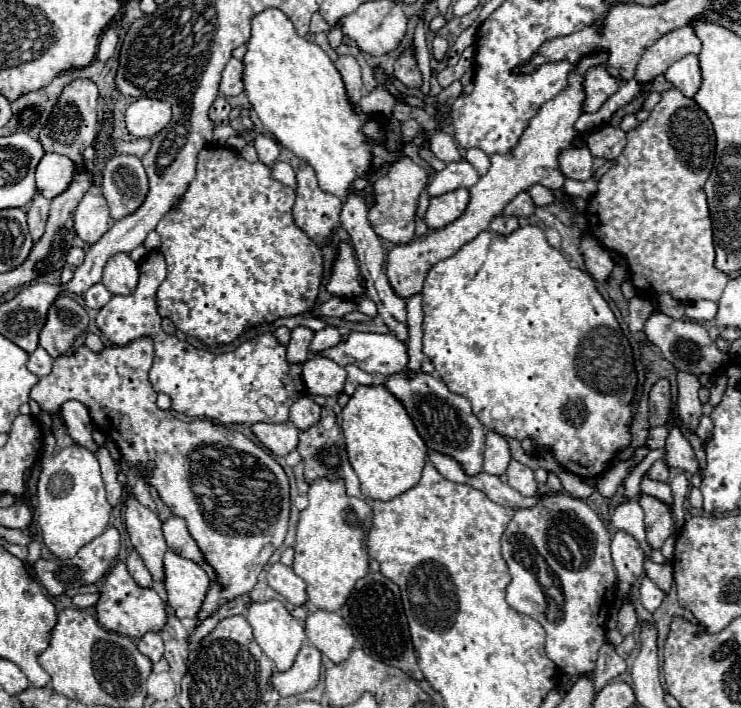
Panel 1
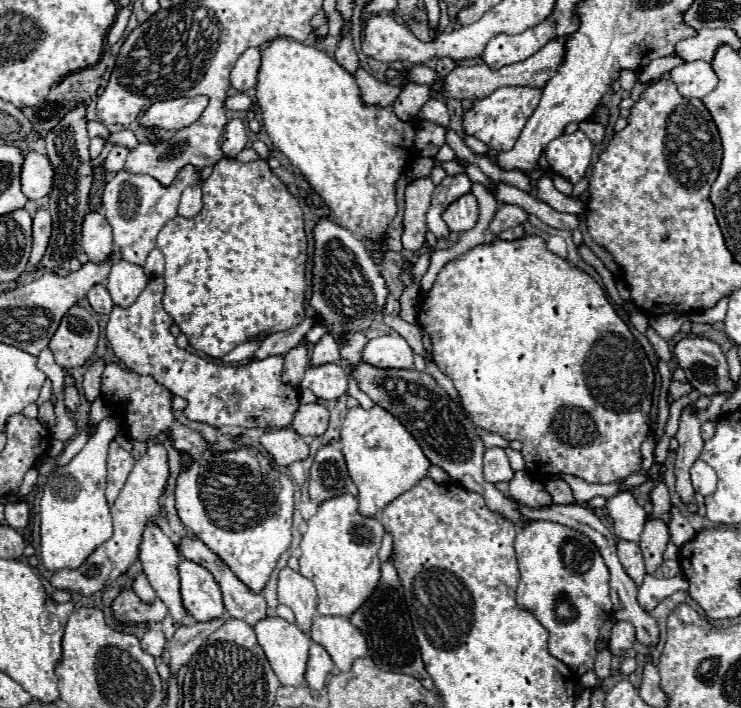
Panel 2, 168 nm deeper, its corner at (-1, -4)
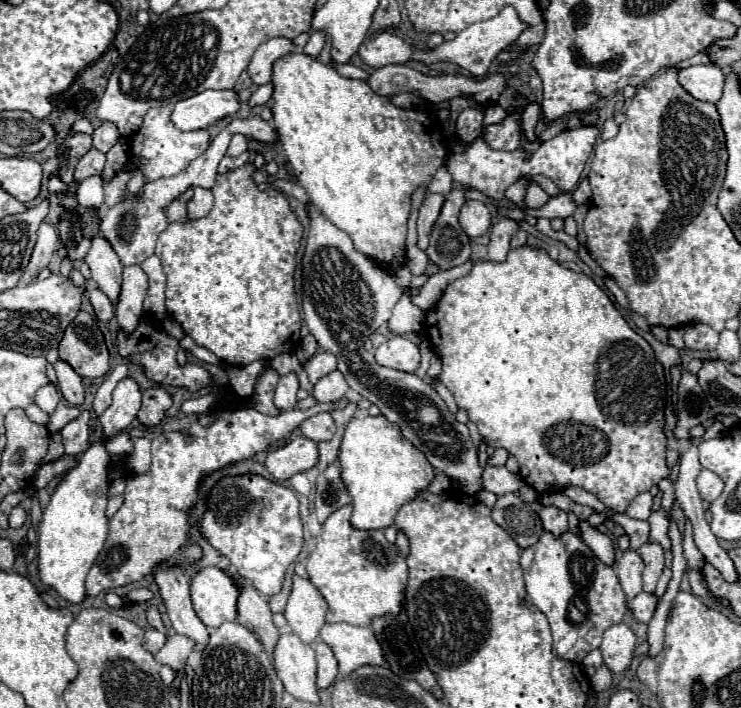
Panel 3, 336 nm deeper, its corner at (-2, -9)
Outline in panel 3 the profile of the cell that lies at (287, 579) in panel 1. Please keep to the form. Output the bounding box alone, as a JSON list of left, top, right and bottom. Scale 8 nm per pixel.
[285,575,327,645]

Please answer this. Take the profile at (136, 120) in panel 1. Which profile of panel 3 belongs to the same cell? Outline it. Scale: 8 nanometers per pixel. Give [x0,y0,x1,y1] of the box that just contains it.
[171,89,239,131]

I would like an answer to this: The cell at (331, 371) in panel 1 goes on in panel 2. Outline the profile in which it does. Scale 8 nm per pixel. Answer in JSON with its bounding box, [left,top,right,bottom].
[302,364,349,400]

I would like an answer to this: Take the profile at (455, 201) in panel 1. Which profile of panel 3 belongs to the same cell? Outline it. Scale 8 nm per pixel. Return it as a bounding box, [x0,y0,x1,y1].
[459,199,491,237]

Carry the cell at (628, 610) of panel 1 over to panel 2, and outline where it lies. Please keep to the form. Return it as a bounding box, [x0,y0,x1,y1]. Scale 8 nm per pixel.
[608,622,636,656]

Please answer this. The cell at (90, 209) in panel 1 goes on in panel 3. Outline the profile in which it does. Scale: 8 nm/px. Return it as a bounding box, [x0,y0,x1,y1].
[85,235,123,303]

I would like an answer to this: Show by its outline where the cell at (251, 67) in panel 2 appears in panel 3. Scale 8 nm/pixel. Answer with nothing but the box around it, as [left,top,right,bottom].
[247,39,295,85]

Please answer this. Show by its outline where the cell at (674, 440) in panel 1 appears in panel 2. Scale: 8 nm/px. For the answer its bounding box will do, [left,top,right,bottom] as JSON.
[690,460,718,496]

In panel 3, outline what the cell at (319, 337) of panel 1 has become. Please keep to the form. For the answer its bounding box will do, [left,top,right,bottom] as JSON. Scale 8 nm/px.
[305,351,337,385]

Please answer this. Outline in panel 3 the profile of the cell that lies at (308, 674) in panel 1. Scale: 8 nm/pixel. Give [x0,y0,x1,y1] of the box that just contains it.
[315,643,337,689]

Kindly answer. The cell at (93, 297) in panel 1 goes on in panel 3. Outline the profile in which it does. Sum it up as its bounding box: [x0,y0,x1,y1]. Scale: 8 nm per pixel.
[89,289,115,321]

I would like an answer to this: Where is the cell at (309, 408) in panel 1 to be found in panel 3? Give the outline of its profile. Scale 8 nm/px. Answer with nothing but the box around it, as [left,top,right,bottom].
[299,413,335,443]

